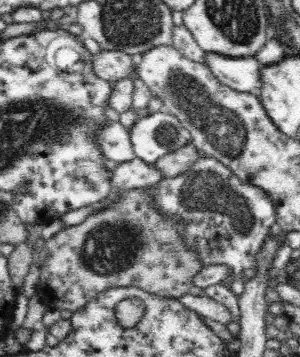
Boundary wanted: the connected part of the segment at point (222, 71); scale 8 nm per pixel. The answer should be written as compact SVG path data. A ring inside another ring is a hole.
M207 53L206 66L220 81L238 93L260 95L262 65L256 57L224 57Z

